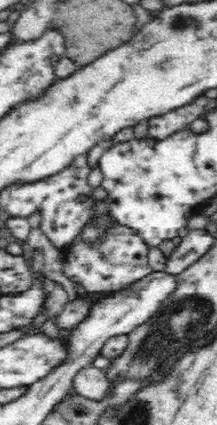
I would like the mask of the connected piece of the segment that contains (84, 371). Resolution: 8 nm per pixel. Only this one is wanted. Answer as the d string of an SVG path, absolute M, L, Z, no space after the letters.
M99 366L85 367L77 371L72 382L72 388L77 391L77 394L91 399L103 400L106 392L113 387L113 383L107 378L105 369Z

